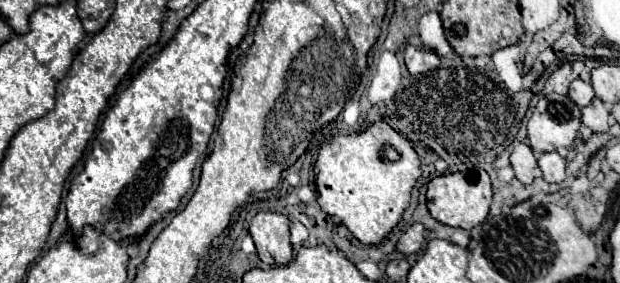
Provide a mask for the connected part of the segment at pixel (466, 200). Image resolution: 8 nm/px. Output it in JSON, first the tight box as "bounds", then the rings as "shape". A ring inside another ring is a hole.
{"bounds":[426,171,492,229],"shape":[[[466,171],[466,173],[446,173],[440,177],[434,177],[428,183],[426,189],[426,207],[430,215],[450,227],[460,227],[460,229],[474,229],[480,225],[490,209],[492,203],[492,183],[486,171]]]}

